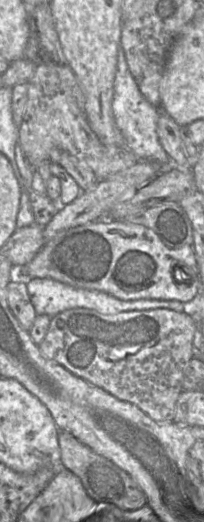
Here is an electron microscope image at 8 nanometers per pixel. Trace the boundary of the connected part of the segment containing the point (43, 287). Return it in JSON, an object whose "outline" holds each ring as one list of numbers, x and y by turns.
{"outline":[[32,278,26,283,30,301,37,315,53,317,63,311,73,308,87,308,102,314,112,315,124,311,151,310,164,308,184,313,184,303,177,300,138,299,121,300,105,292,73,287,51,278]]}

